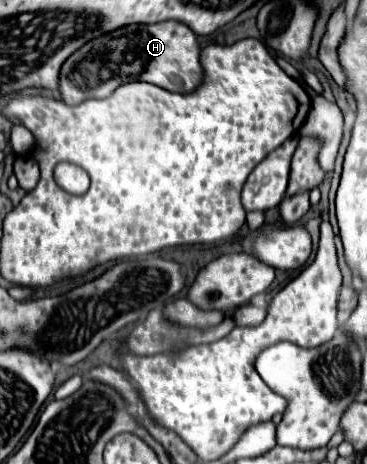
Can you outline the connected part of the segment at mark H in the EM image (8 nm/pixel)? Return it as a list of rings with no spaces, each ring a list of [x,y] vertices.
[[[159,22],[159,24],[129,24],[129,28],[119,28],[107,32],[99,40],[87,42],[79,52],[73,52],[61,68],[59,92],[65,104],[81,104],[89,98],[107,98],[111,92],[127,82],[151,82],[163,86],[171,92],[193,92],[203,78],[203,68],[199,64],[197,38],[181,22]]]

